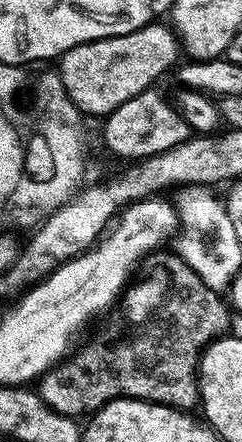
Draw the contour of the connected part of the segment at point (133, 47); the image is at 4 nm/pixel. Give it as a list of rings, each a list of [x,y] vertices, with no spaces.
[[[152,21],[147,24],[147,26],[142,27],[141,29],[137,29],[133,33],[125,33],[124,35],[114,35],[113,37],[109,37],[108,39],[94,39],[91,43],[82,43],[81,45],[77,45],[73,49],[69,49],[64,53],[64,55],[59,56],[57,60],[57,74],[59,76],[59,80],[61,81],[61,85],[65,89],[65,93],[69,98],[71,98],[71,102],[75,104],[76,107],[79,108],[80,112],[84,116],[87,115],[100,115],[100,117],[106,117],[111,114],[112,111],[116,111],[120,105],[122,105],[125,101],[129,101],[133,97],[137,97],[142,91],[148,90],[152,86],[151,82],[154,79],[159,79],[163,74],[166,73],[167,70],[170,69],[171,66],[174,68],[176,64],[180,62],[179,55],[181,56],[181,44],[178,39],[175,38],[175,32],[172,30],[170,26],[164,25],[162,27],[162,22]]]

